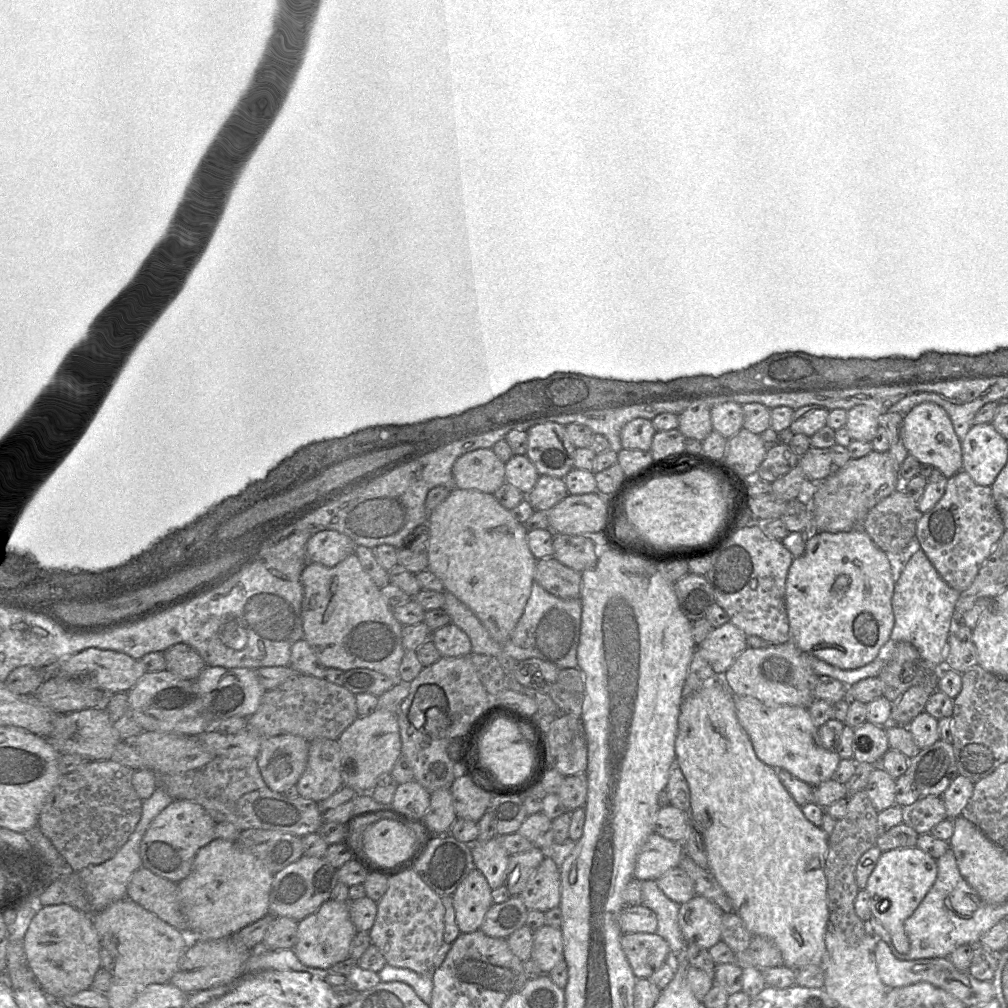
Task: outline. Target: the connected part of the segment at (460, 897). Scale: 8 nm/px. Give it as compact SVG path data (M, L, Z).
M476 868L461 882L453 893L455 920L461 933L479 930L492 902L492 889Z

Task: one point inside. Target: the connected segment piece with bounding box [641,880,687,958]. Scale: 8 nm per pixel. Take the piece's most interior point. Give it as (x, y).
(666, 910)

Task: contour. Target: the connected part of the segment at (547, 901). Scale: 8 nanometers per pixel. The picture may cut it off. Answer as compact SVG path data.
M545 857L519 897L528 910L546 913L561 902L560 867L551 857Z

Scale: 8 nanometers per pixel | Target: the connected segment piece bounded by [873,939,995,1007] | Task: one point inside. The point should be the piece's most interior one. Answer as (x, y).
(940, 972)

